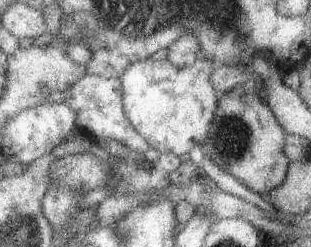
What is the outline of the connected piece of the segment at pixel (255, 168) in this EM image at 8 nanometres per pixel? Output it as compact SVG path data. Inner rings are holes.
M252 82L223 94L218 118L215 119L214 129L211 130L211 143L207 142L205 147L209 145L209 149L215 151L213 159L217 159L216 165L221 165L225 171L239 177L245 183L245 187L249 185L249 189L261 193L264 197L285 182L287 174L290 173L291 160L286 151L286 139L289 133L279 121L274 108L267 103L267 99L259 93L256 86L253 86L255 87L253 89L250 84Z

